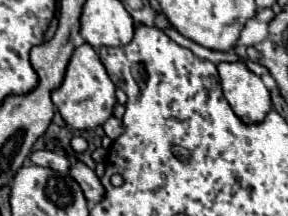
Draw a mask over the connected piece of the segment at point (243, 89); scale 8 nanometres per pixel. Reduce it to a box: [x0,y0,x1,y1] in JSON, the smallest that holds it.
[217,62,271,124]

